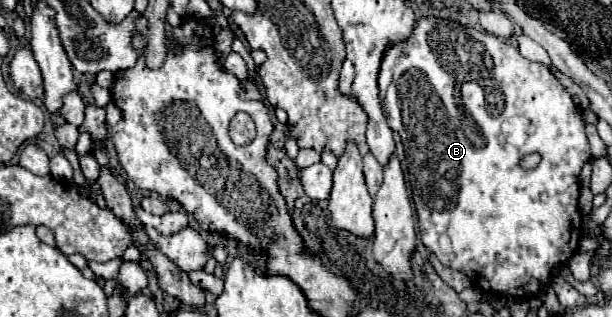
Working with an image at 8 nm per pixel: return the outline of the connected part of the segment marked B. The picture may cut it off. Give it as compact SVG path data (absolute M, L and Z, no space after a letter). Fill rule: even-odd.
M435 16L421 18L415 24L415 30L405 46L393 46L387 50L379 72L379 90L385 92L383 108L387 114L387 122L391 130L395 130L401 136L401 142L405 146L421 242L439 258L441 264L467 274L473 286L477 288L491 290L517 300L529 300L533 294L539 294L549 284L547 278L553 278L553 274L563 264L567 264L569 258L575 254L583 228L583 220L579 212L579 172L583 164L591 160L591 152L585 136L583 114L579 106L573 102L573 98L569 96L569 92L561 86L561 82L551 74L551 70L545 64L523 58L513 44L507 44L507 40L493 36L485 30L479 32L475 28L463 26L457 20L435 18ZM533 152L539 152L543 156L539 166L533 170L521 168L521 158ZM531 286L535 286L537 290L531 292Z

